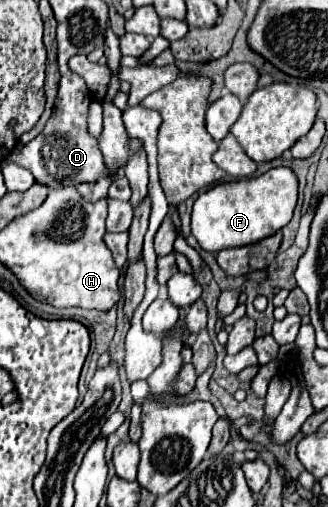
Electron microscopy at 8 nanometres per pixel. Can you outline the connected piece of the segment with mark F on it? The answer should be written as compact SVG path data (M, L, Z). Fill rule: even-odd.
M276 167L260 177L220 183L200 193L192 209L192 235L204 251L224 251L262 241L282 229L298 199L298 179L288 167Z

